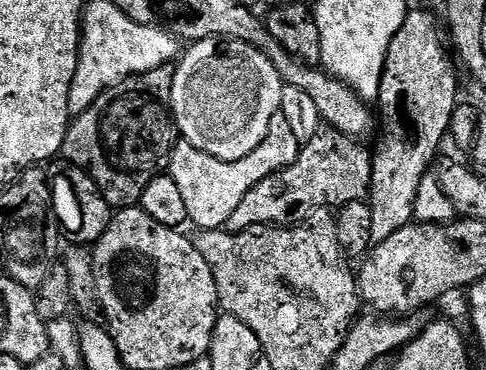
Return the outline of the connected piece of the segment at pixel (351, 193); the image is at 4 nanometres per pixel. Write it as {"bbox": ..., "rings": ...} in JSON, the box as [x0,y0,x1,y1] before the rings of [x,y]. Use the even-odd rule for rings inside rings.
{"bbox":[225,126,372,231],"rings":[[[327,126],[318,131],[312,141],[301,144],[296,161],[283,171],[264,177],[256,189],[251,189],[240,206],[228,217],[225,230],[246,231],[249,227],[282,225],[297,211],[309,213],[315,209],[337,209],[349,203],[363,202],[369,196],[372,181],[372,155],[361,147],[352,135]]]}

